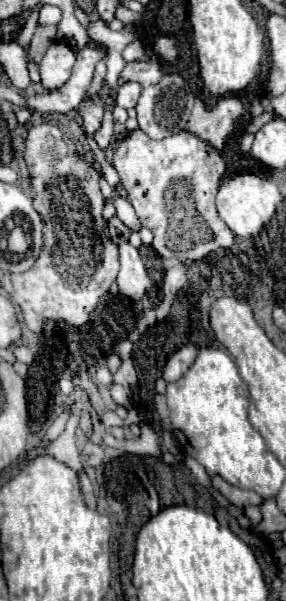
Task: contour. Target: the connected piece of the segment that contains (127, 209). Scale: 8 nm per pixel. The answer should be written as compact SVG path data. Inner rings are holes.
M114 196L112 202L114 202L114 206L116 206L118 218L120 218L124 224L128 224L132 230L140 230L140 220L136 218L132 204L130 204L126 198L120 198L120 196Z

